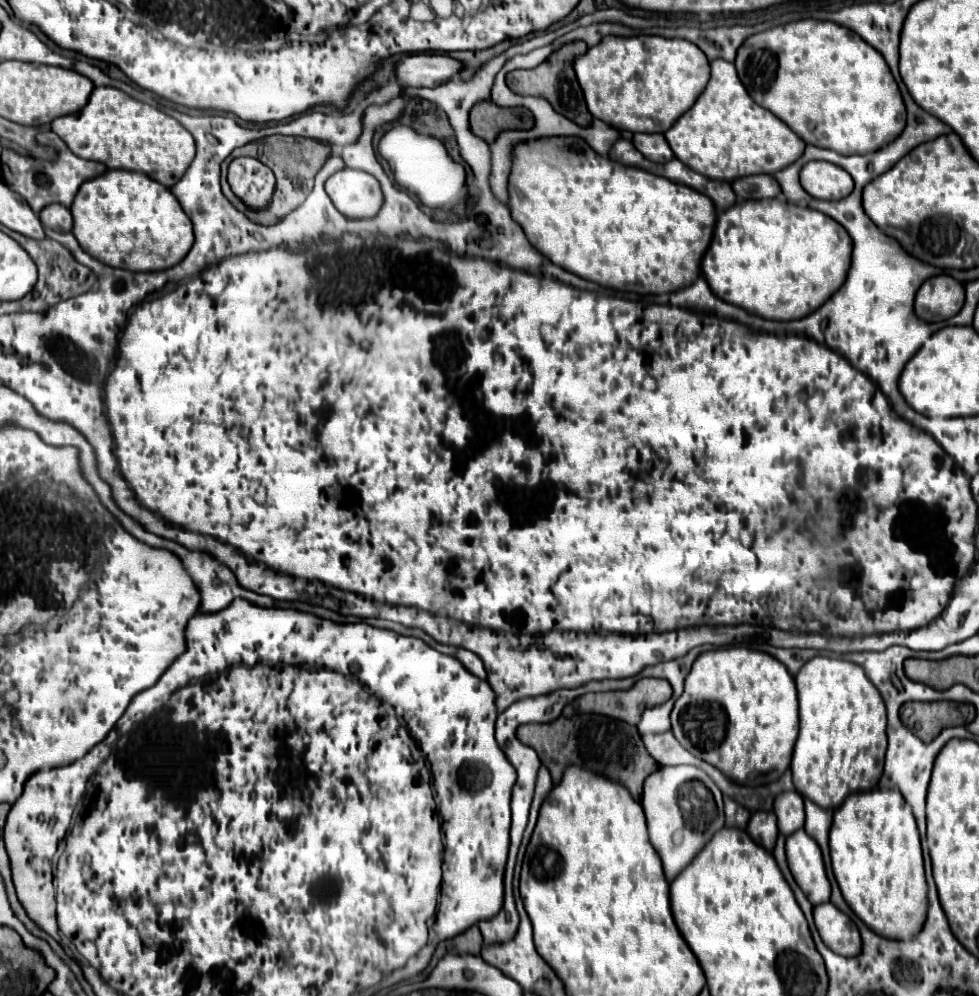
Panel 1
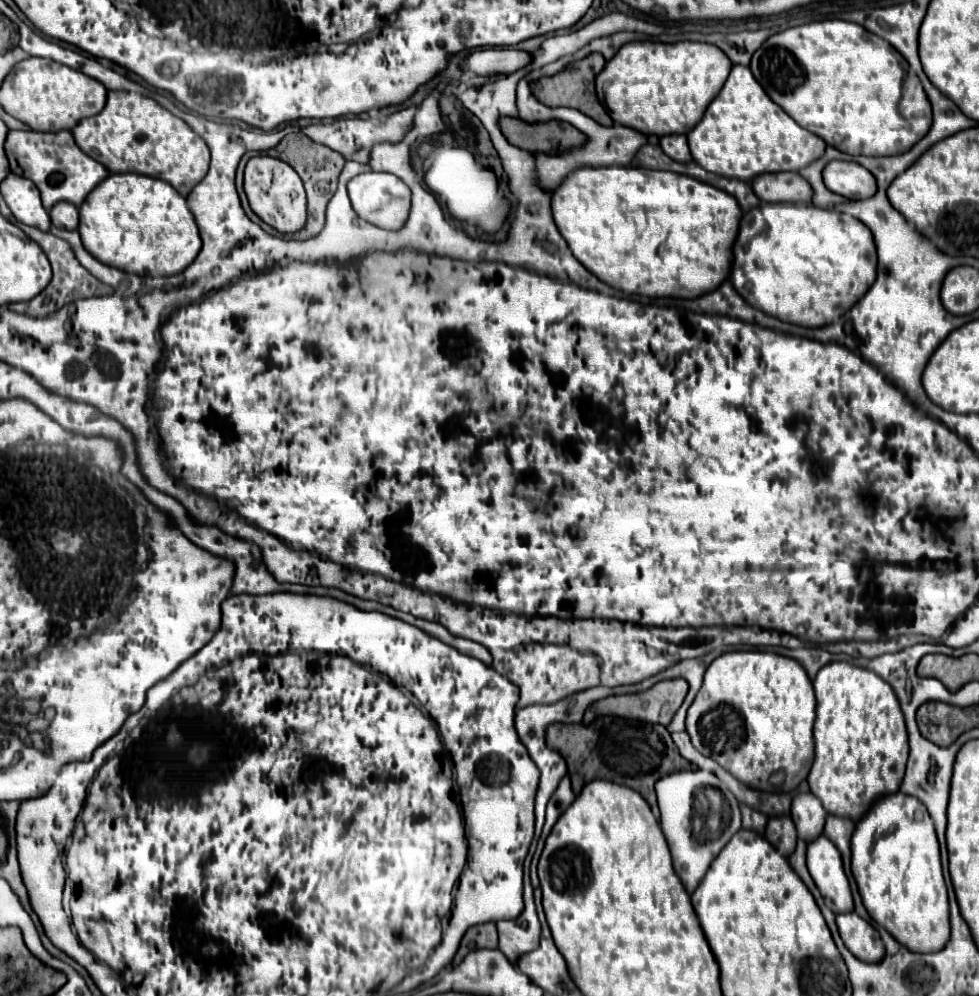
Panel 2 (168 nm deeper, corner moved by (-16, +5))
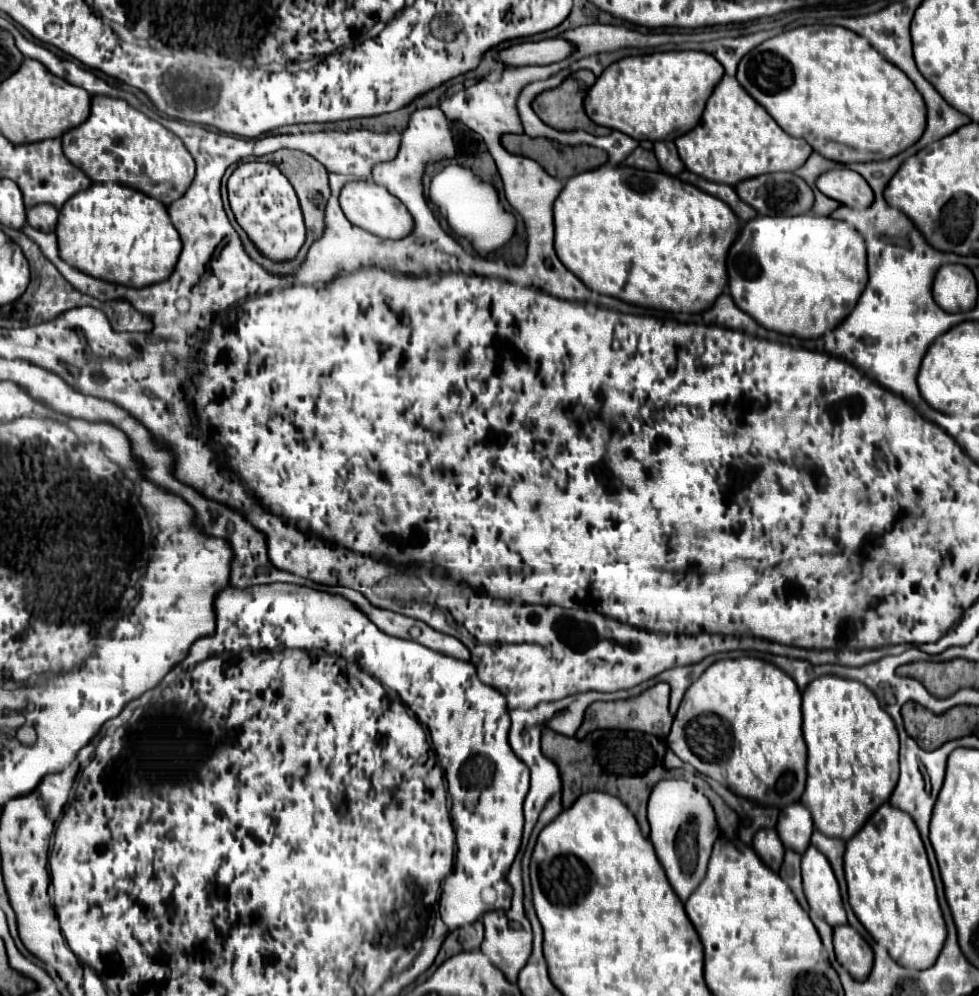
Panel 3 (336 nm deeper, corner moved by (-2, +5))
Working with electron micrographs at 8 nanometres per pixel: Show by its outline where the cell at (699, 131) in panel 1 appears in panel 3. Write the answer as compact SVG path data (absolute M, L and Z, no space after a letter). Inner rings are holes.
M724 75L720 79L720 83L714 87L712 95L706 101L706 109L702 113L700 123L688 131L686 135L680 135L676 141L680 159L684 161L684 167L696 175L702 175L710 181L716 183L726 183L726 185L736 185L742 179L750 179L750 177L758 177L764 173L776 173L776 171L796 171L798 167L802 167L802 163L806 163L806 159L812 155L812 147L804 141L804 139L796 139L790 137L770 115L768 111L756 103L746 91L744 87L736 81L736 77Z

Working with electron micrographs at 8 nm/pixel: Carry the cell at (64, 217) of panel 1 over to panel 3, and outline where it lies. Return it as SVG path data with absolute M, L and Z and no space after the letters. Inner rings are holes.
M38 205L38 207L32 207L28 211L28 223L32 227L38 227L40 231L54 231L56 229L56 223L58 223L58 211L52 207L52 205Z

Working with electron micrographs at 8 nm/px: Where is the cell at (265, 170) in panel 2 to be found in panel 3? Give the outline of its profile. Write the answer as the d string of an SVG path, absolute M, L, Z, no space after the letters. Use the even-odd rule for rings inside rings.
M262 161L240 163L228 179L228 199L238 225L248 233L248 237L266 257L284 261L298 253L306 237L302 211L290 181L276 165Z

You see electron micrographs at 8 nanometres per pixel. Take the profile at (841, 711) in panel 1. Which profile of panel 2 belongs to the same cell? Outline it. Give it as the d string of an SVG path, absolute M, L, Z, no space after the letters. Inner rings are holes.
M834 661L814 679L816 757L808 775L810 791L830 815L858 823L884 795L896 793L908 761L908 733L892 687L876 673Z

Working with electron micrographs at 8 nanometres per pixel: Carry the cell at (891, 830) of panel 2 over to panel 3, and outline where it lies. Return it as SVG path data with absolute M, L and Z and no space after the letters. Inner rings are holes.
M890 803L880 805L862 829L846 841L844 873L850 907L872 938L888 949L898 965L930 967L946 941L946 925L914 819Z

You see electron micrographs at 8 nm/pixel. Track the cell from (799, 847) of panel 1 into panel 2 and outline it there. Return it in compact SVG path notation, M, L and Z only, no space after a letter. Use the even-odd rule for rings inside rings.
M820 835L816 841L808 843L808 871L820 889L826 907L830 907L836 915L854 911L840 851L828 837Z

